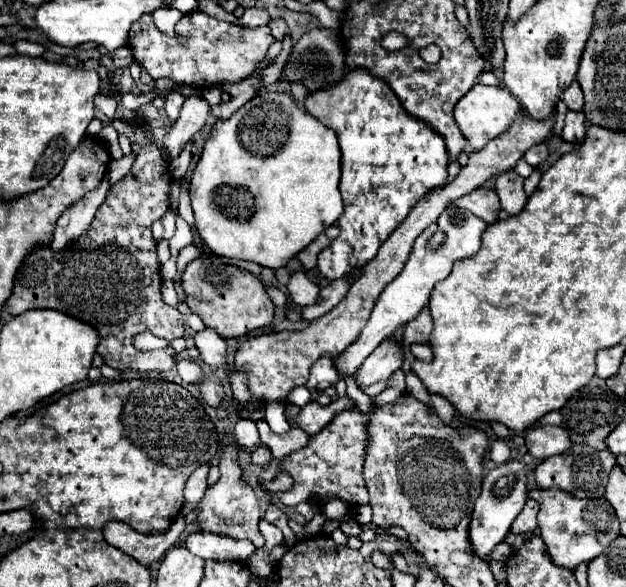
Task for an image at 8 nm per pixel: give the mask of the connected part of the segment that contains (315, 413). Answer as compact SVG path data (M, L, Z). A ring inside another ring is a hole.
M350 397L334 399L330 405L320 405L316 401L310 401L302 407L300 415L296 417L296 423L300 429L304 429L308 435L320 433L338 413L354 409L354 401Z

